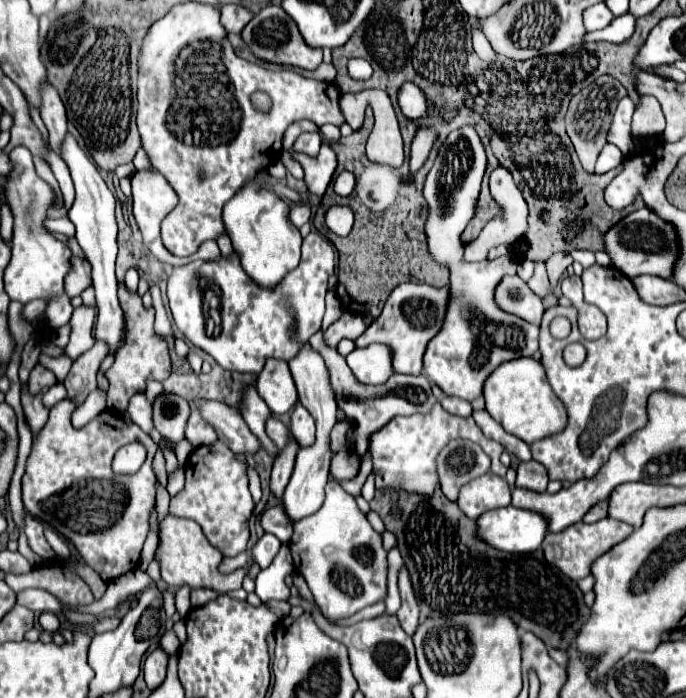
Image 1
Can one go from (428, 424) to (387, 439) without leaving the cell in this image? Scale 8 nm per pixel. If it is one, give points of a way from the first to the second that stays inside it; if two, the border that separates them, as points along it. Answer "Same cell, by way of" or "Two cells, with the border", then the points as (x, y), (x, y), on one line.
Same cell, by way of (408, 439)

